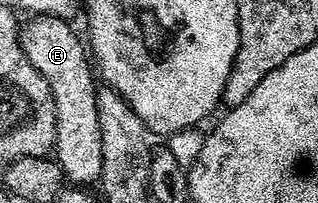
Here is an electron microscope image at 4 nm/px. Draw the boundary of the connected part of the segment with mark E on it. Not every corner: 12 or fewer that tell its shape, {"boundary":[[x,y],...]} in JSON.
{"boundary":[[69,21],[20,30],[56,104],[56,160],[71,183],[102,176],[96,74]]}

